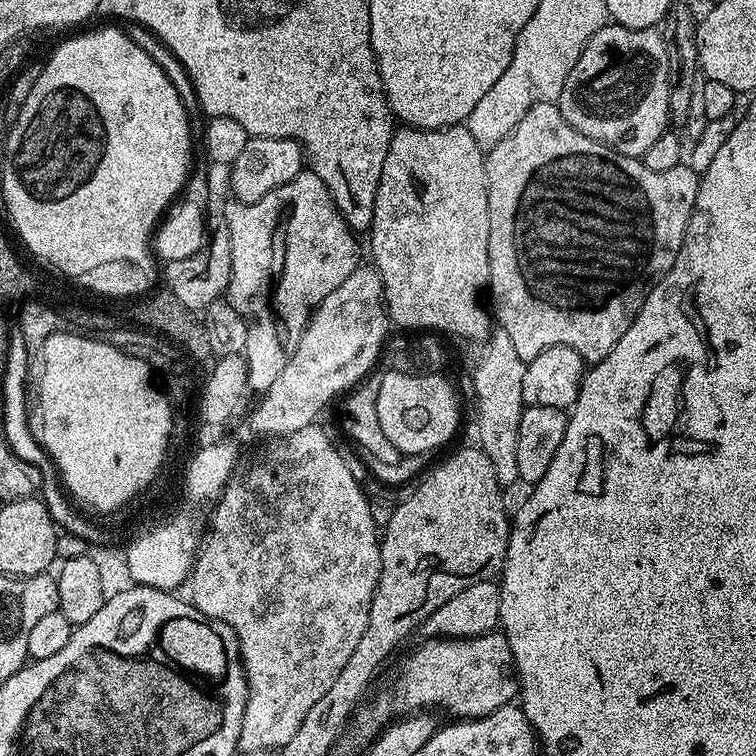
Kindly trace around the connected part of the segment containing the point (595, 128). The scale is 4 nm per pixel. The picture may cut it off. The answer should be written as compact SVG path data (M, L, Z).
M609 22L588 39L574 70L566 78L559 98L560 113L582 134L601 140L608 148L624 156L643 157L644 152L669 127L668 85L670 83L670 48L656 28L634 30Z

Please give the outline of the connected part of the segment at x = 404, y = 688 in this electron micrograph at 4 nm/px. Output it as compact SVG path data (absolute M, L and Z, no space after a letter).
M496 630L486 636L424 638L421 641L400 664L400 681L396 688L400 691L400 704L404 710L439 710L448 718L477 720L494 710L509 707L517 699L516 663L512 661L510 646L503 631Z

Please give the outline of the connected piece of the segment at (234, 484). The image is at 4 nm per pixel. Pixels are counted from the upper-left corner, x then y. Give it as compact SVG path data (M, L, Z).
M310 423L304 429L296 430L279 438L269 439L268 445L249 462L232 473L215 501L216 509L212 512L212 533L206 536L199 549L195 565L190 573L192 584L191 603L211 620L226 622L240 639L240 663L244 665L244 677L248 683L248 697L246 710L242 714L242 730L240 731L239 751L268 752L278 750L294 734L298 734L298 726L310 711L314 702L319 702L322 694L330 690L334 678L342 674L342 666L354 654L358 641L362 639L362 630L366 630L366 622L370 618L370 602L374 598L374 590L378 586L380 577L380 540L378 539L378 526L370 514L368 500L364 496L361 481L350 474L350 466L346 466L344 452L332 445L332 440L319 428L319 423Z

